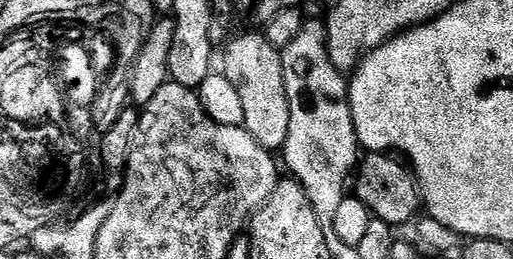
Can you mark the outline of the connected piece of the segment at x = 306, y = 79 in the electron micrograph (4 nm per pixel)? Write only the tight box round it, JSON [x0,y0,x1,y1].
[280,18,360,239]

